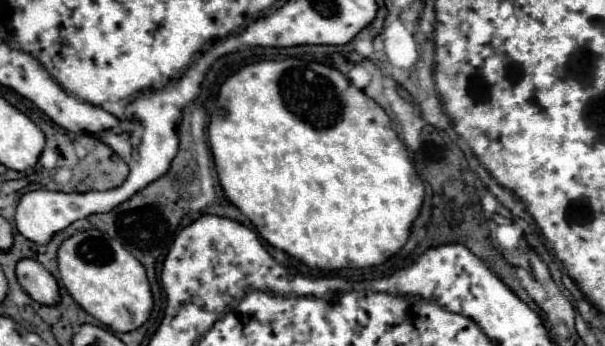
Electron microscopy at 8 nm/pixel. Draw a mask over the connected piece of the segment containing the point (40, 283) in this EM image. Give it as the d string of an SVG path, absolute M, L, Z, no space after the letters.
M20 260L20 264L16 264L16 276L20 286L38 304L50 306L60 300L54 276L42 264L36 264L36 260Z

